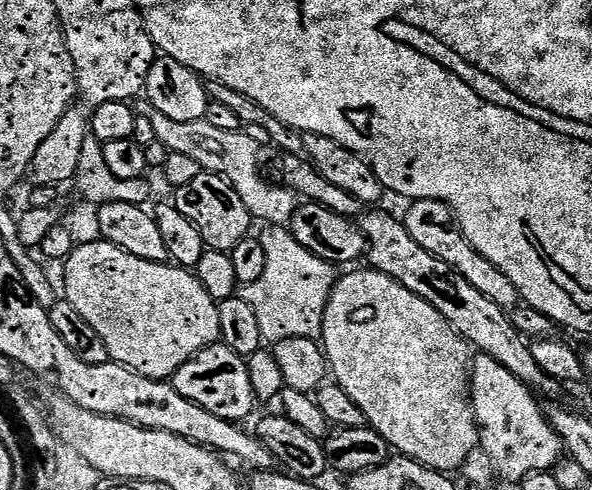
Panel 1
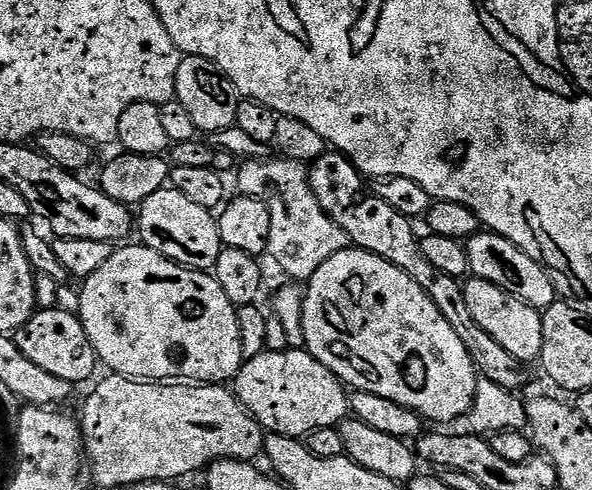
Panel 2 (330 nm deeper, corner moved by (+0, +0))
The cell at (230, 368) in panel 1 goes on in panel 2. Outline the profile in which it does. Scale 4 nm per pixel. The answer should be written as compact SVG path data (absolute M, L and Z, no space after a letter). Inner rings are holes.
M266 350L254 358L245 360L244 365L242 365L240 368L240 373L236 375L236 379L234 381L234 391L237 398L239 398L242 402L242 406L246 411L248 411L248 413L251 414L252 417L254 417L257 422L259 422L265 433L277 432L283 436L307 438L308 435L310 435L314 430L318 430L319 428L335 428L344 420L349 419L350 416L350 409L348 406L350 392L344 381L340 380L336 375L334 375L326 366L322 366L322 362L315 360L315 358L313 358L313 356L311 356L311 354L306 350L289 350L286 352L270 352Z

